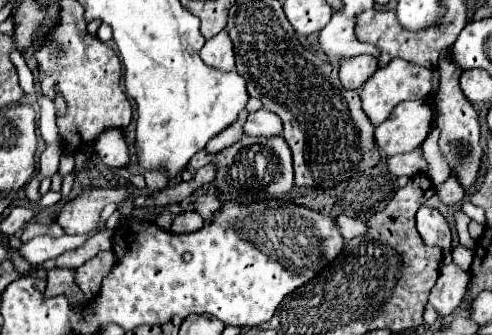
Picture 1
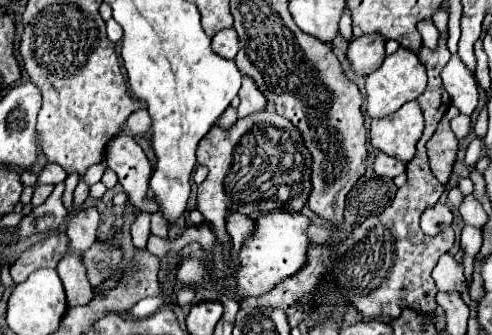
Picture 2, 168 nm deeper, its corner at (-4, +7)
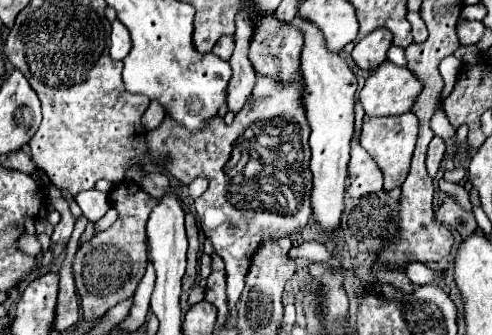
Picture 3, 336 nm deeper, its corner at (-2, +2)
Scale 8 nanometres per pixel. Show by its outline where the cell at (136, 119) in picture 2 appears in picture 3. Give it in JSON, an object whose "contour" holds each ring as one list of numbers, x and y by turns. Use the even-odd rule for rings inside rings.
{"contour":[[152,101,150,107,148,107,148,111,146,111,146,115,142,117,142,125,144,125,146,131,152,131,152,129,156,129,162,121,164,121,164,109,162,109,160,103]]}

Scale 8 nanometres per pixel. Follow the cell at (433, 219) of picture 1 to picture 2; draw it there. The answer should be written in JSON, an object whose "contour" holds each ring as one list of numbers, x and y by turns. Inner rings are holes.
{"contour":[[434,204,430,206,424,214,422,214,422,230,428,236,436,236,438,232,442,232,442,228,448,228,452,224,452,212,446,204]]}

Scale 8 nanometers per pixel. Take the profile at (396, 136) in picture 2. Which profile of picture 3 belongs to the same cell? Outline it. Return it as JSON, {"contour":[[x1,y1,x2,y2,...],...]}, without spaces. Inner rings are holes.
{"contour":[[404,113,398,117,380,117,380,119,368,117,364,121,360,143,380,165,380,169,384,173,384,189,386,191,392,187,400,187,404,183,408,169,410,169,416,137,418,137,418,121,416,121,414,113]]}

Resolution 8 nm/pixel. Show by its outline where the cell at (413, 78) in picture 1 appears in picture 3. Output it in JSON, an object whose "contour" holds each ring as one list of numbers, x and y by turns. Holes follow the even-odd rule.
{"contour":[[384,61,368,75,358,99,370,117,402,115,412,109,420,89,420,79,408,67]]}

